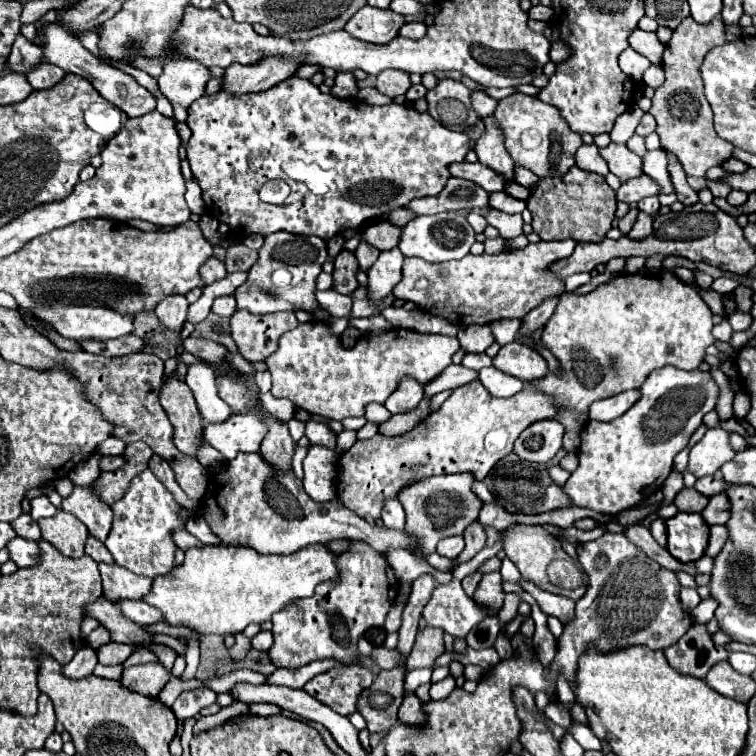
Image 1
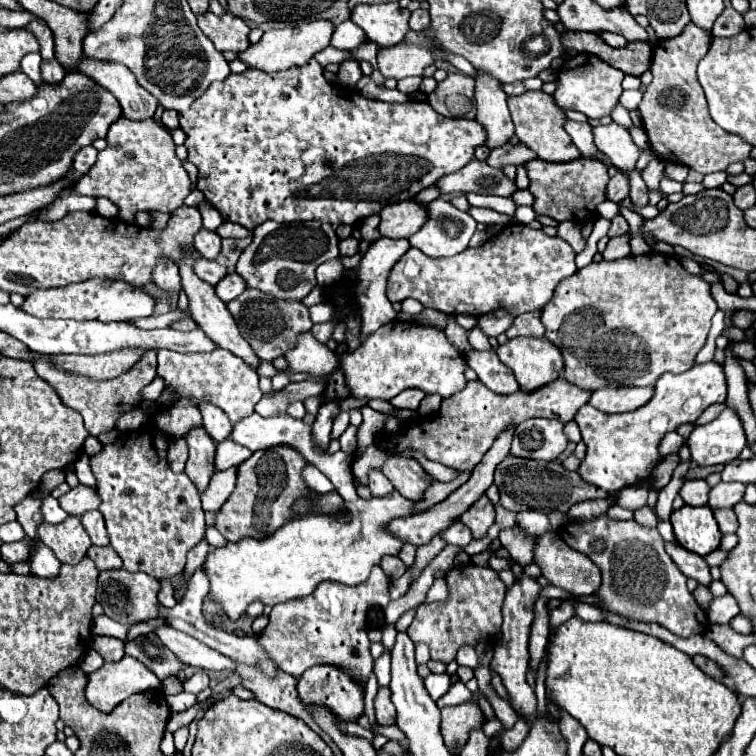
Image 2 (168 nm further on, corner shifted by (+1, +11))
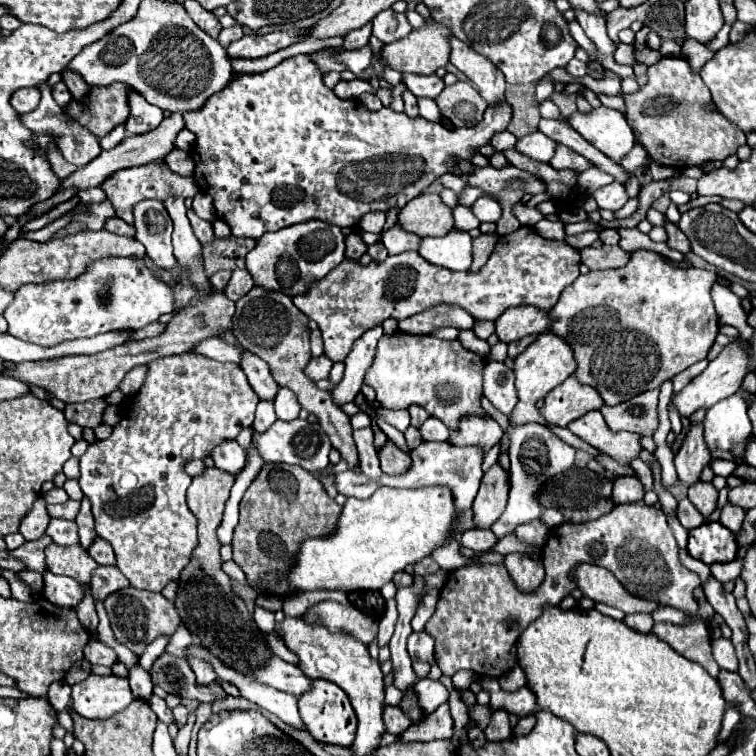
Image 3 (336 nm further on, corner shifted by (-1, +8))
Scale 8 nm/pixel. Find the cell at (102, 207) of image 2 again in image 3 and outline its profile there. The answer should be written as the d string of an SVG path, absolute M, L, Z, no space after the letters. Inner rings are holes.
M91 188L89 192L79 192L77 196L83 204L99 204L99 202L105 200L105 194L99 188Z

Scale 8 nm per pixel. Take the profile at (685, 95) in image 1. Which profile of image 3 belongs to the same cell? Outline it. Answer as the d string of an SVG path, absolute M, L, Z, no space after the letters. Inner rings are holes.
M663 56L657 64L649 66L647 78L647 84L637 94L623 98L627 102L627 122L639 134L641 146L653 162L671 168L703 166L711 160L723 162L737 154L739 146L747 144L745 132L733 128L719 110L711 110L709 88L683 56Z

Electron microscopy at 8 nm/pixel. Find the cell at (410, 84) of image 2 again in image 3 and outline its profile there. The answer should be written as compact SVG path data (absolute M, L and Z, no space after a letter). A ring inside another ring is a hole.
M407 88L405 92L403 92L403 102L405 102L405 112L409 114L409 116L417 116L419 112L417 112L417 96Z

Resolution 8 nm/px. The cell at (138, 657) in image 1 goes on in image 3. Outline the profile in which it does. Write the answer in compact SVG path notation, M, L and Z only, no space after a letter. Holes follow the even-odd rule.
M163 652L155 660L149 674L151 674L155 686L161 686L165 692L179 694L181 698L195 698L199 702L215 702L225 696L223 688L217 684L199 686L195 682L189 662L185 658L177 658L169 652Z

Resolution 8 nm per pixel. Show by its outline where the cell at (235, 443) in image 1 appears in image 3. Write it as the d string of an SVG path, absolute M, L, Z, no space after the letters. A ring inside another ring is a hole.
M277 420L269 430L265 432L255 432L253 434L253 444L259 452L259 456L265 462L285 462L285 464L297 464L305 468L307 472L317 472L329 464L329 450L331 442L329 436L319 428L317 422L307 422L307 420Z

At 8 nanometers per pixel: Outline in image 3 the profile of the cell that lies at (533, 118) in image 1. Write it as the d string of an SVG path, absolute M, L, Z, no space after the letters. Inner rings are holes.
M557 144L555 156L551 158L551 166L557 168L557 170L569 168L569 170L577 170L577 172L583 172L583 170L591 168L589 160L585 160L581 154L573 152L571 148L567 148L567 146L563 146L563 144Z

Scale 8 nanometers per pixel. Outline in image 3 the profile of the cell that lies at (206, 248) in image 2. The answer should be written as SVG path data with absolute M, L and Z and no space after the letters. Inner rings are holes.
M187 210L187 218L191 220L191 226L193 226L193 232L195 232L197 240L199 240L201 244L211 244L213 238L215 238L215 234L213 234L213 224L201 220L193 210Z

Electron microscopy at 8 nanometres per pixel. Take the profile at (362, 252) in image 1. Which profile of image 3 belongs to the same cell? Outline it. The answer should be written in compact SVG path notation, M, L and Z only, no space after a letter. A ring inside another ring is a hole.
M371 212L371 216L363 216L359 226L361 226L365 232L381 234L381 232L383 232L383 226L385 226L385 212Z

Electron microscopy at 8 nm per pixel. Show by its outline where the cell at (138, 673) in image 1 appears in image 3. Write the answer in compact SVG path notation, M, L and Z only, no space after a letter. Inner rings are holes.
M89 674L83 682L73 686L71 708L91 720L105 720L125 710L133 702L129 678L115 674Z

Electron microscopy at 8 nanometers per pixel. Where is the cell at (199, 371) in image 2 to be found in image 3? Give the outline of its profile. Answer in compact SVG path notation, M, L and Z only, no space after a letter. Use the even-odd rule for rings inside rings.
M201 354L193 356L165 356L147 364L149 376L141 390L129 396L123 420L115 426L107 440L95 442L81 456L81 490L89 496L95 516L97 536L105 538L117 556L119 570L135 588L161 592L169 582L177 580L183 568L189 564L193 550L197 548L197 518L185 502L185 492L191 484L191 476L183 472L185 462L193 458L205 458L213 444L225 438L237 438L237 434L253 424L259 396L247 382L241 366L233 362L209 360Z

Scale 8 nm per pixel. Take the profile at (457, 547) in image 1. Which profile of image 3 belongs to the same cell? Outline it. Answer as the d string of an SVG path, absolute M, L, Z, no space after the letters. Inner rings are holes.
M473 528L473 530L465 530L459 538L461 546L465 548L471 548L475 552L485 552L485 550L491 550L493 544L497 542L493 532L491 530L479 530L479 528Z

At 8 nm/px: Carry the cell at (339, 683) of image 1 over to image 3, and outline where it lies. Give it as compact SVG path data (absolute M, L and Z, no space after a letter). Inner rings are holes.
M311 680L311 688L303 696L299 696L299 714L311 736L317 738L319 742L339 746L353 744L353 736L357 732L357 716L349 696L337 684L329 680Z

